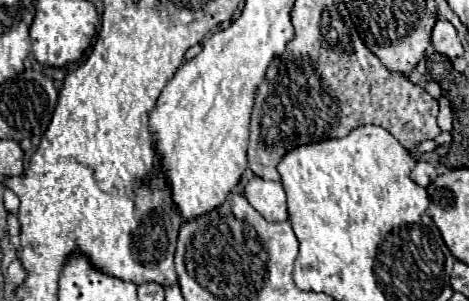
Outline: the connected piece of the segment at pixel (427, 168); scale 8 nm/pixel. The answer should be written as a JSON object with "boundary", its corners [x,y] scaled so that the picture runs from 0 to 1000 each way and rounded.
{"boundary":[[[893,532],[876,571],[876,598],[902,625],[910,625],[928,591],[932,591],[932,565],[923,558],[923,545],[902,538],[902,532]]]}

